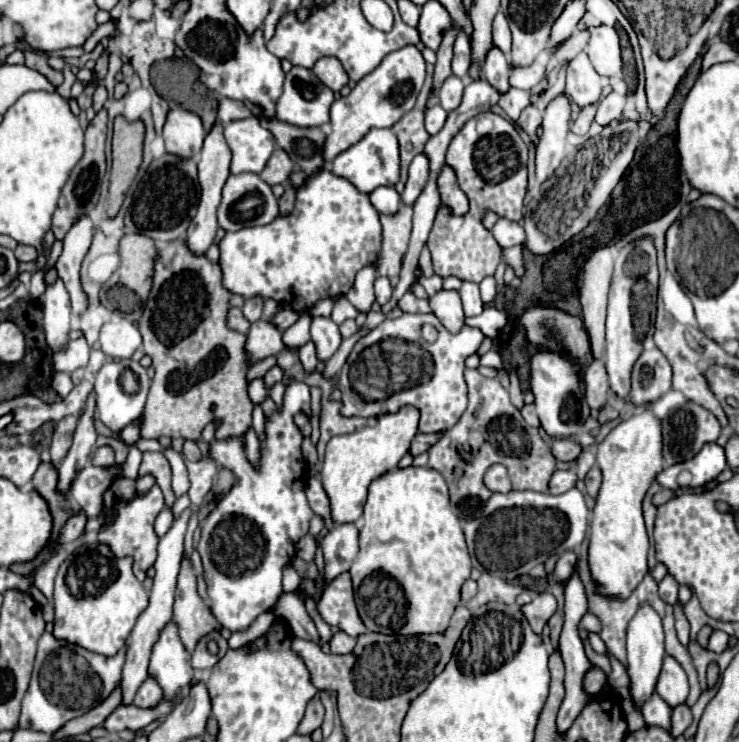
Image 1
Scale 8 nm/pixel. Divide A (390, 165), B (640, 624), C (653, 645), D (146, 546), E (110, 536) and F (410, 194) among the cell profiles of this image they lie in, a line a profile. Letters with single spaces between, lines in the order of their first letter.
A
B C
D E
F

